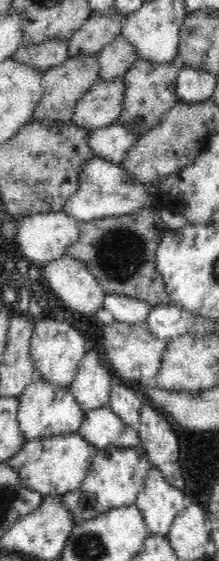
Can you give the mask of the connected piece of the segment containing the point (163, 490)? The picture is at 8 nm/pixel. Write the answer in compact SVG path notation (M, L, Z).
M153 467L135 505L140 509L146 529L166 536L176 517L186 509L185 492L166 482L163 474Z

